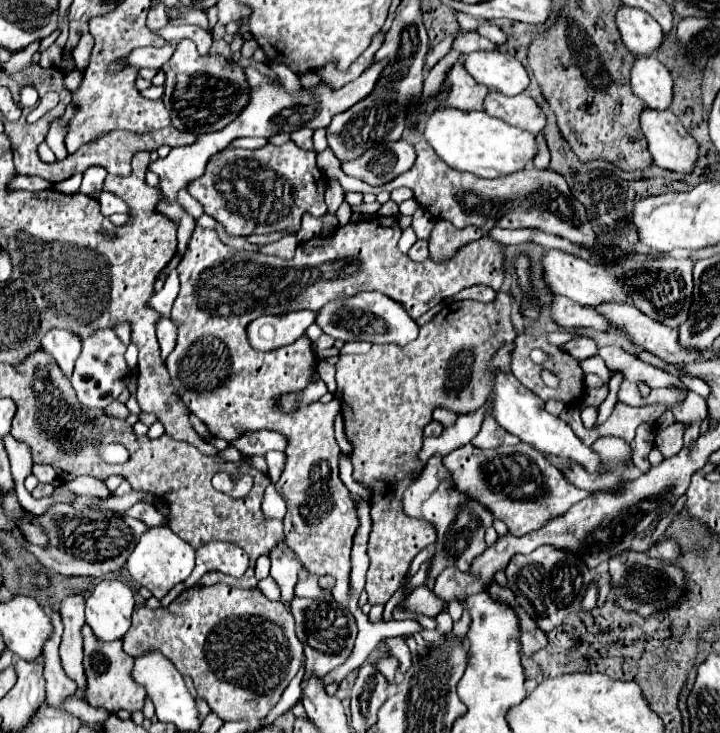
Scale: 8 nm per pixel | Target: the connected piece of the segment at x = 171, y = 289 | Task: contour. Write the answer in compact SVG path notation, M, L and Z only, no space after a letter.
M170 271L168 273L168 277L166 277L166 283L164 283L164 287L154 295L154 297L150 297L150 307L152 309L156 309L160 315L170 315L170 309L172 309L172 303L174 303L174 299L176 299L176 295L178 295L178 291L180 291L180 279L178 279L178 271Z

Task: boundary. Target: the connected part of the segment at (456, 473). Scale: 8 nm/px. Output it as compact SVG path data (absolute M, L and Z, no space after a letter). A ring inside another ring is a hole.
M470 443L444 457L444 467L452 473L458 491L484 503L496 519L504 521L512 535L526 535L544 527L550 519L564 515L574 503L592 495L568 483L540 451L528 443L498 449L476 449Z

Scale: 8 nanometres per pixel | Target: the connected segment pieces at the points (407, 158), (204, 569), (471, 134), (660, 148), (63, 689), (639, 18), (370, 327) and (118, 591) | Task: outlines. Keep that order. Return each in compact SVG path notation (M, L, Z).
M400 139L372 147L352 161L342 161L342 171L368 185L384 185L408 171L414 165L414 159L414 147Z
M210 541L196 549L196 567L184 585L186 587L196 585L198 579L210 571L220 571L230 577L242 577L246 569L248 569L248 555L242 547L226 541Z
M454 107L436 109L426 125L424 125L424 139L432 143L434 151L452 167L458 171L474 173L476 177L494 179L502 175L516 173L524 169L538 153L536 135L530 131L512 127L504 123L502 119L496 119L484 111L460 111Z
M646 109L642 115L642 131L658 167L682 175L690 175L694 171L698 141L684 129L672 111Z
M46 607L52 623L54 623L54 631L56 635L52 635L52 639L48 639L48 643L44 645L44 679L46 679L46 703L52 707L60 707L68 697L72 697L76 693L76 685L72 683L72 679L68 679L64 675L62 663L60 663L60 655L58 655L58 645L60 645L60 635L62 635L62 621L60 615L56 611L52 611L50 607Z
M622 5L616 13L616 23L622 33L622 41L632 55L652 55L660 49L664 33L646 11L636 11L634 7Z
M376 291L356 293L352 297L340 297L326 303L318 315L316 325L330 337L342 341L368 341L368 343L396 343L406 345L418 337L418 325L400 307L400 303L388 299Z
M116 579L100 581L86 599L86 623L102 641L116 641L130 629L134 611L132 589Z

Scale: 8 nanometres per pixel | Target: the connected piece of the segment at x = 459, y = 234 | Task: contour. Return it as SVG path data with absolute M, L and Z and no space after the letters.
M438 221L434 225L434 233L428 243L429 257L437 263L454 256L456 251L476 239L482 237L482 231L478 227L466 227L466 229L456 229L452 223Z

